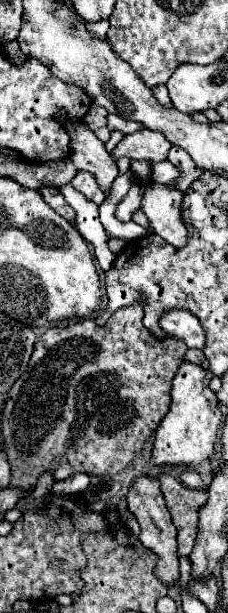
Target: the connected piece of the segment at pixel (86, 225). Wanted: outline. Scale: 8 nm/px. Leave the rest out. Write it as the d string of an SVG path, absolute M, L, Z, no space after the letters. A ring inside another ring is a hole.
M61 187L59 191L63 193L63 197L67 199L67 203L77 213L75 225L81 231L83 239L93 245L97 263L101 265L103 271L109 271L113 267L115 255L111 253L111 249L107 245L109 237L107 237L107 233L105 233L105 229L103 229L103 225L99 221L99 205L91 203L85 195L81 195L79 191L75 191L73 187Z

